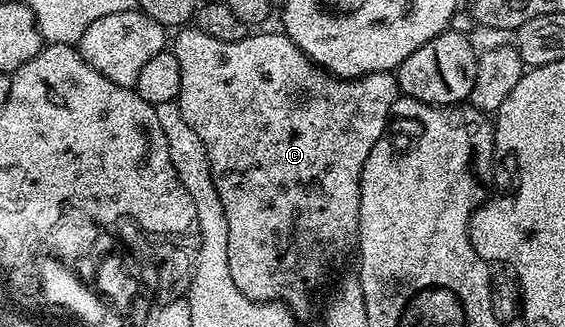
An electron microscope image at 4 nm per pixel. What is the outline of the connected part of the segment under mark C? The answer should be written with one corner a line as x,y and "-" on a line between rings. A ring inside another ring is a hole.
196,26
183,27
175,35
179,36
172,40
174,57
176,62
180,62
180,94
176,102
180,106
180,114
184,114
184,122
188,122
188,126
196,130
200,142
204,142
212,178
216,182
216,194
220,194
220,202
224,202
224,218
228,218
228,274
232,274
232,282
236,282
236,290
253,300
286,301
294,305
302,300
302,283
312,279
321,270
322,264
340,259
345,252
355,251
364,162
368,162
372,146
376,146
376,142
387,135
392,120
390,111
400,93
394,72
373,72
344,80
312,64
281,31
262,31
266,30
255,31
258,32
255,36
254,33
247,34
240,42
220,42
220,38
211,38

